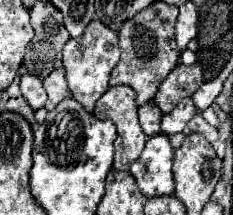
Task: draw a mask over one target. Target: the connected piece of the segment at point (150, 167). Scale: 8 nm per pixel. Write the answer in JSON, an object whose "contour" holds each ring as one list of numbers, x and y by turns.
{"contour":[[164,133,154,135,146,141,142,155,130,167,132,177,136,179,140,191,146,197,174,193,172,159,174,159,174,149]]}

